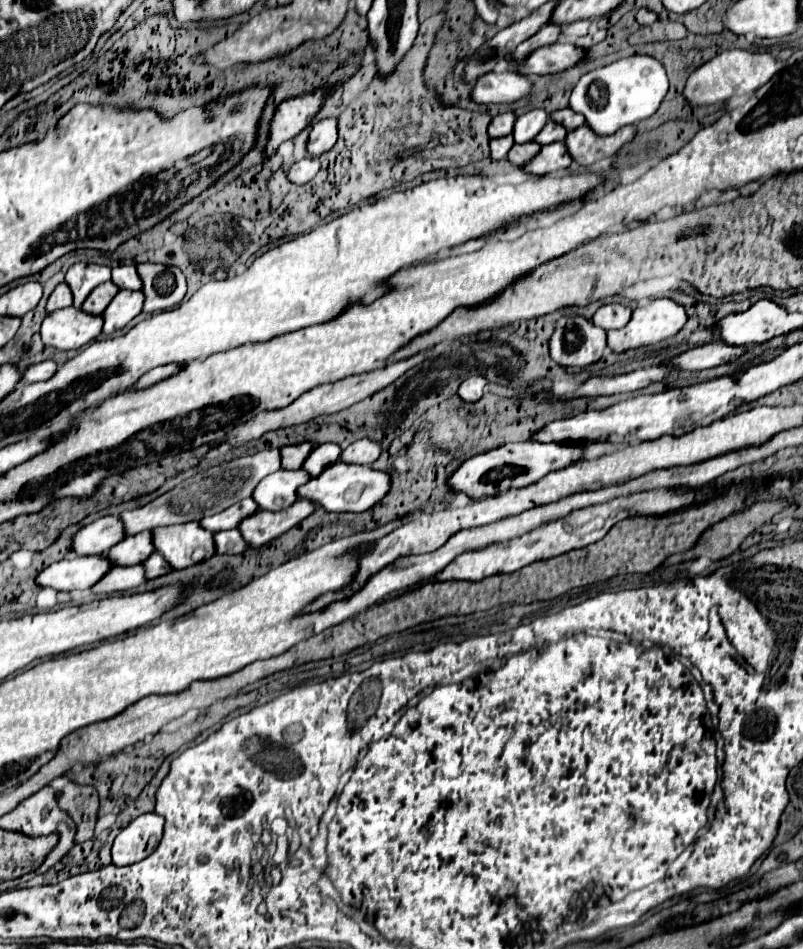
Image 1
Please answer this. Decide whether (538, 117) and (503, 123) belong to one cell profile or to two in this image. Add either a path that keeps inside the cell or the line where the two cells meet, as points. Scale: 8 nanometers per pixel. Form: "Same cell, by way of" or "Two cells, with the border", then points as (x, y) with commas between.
Two cells, with the border (512, 135), (517, 117)

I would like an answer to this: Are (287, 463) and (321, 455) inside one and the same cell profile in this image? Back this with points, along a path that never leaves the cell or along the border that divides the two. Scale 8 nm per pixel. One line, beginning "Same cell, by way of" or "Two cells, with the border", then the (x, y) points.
Two cells, with the border (302, 468), (304, 462), (306, 461), (306, 458), (308, 458), (308, 456), (312, 453), (312, 450), (315, 448), (315, 445)

